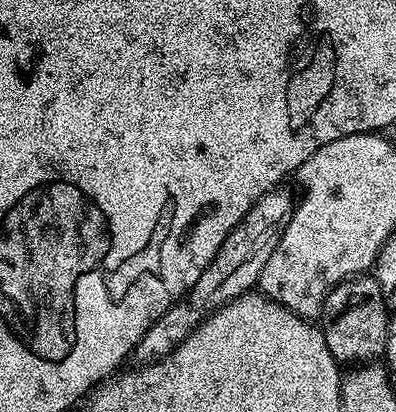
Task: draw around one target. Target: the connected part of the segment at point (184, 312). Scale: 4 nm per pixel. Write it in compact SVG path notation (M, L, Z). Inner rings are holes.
M283 186L275 188L253 205L249 214L245 214L245 218L241 218L241 222L229 234L229 238L225 238L213 262L209 262L201 278L197 278L197 282L187 293L185 302L175 304L164 316L157 318L157 322L151 324L151 329L141 338L141 342L137 342L133 353L140 365L156 364L163 357L171 355L172 350L185 342L187 335L212 312L248 295L258 285L261 270L265 270L265 262L269 262L273 250L277 250L277 242L281 242L281 234L296 206L296 201L291 200L285 189Z

